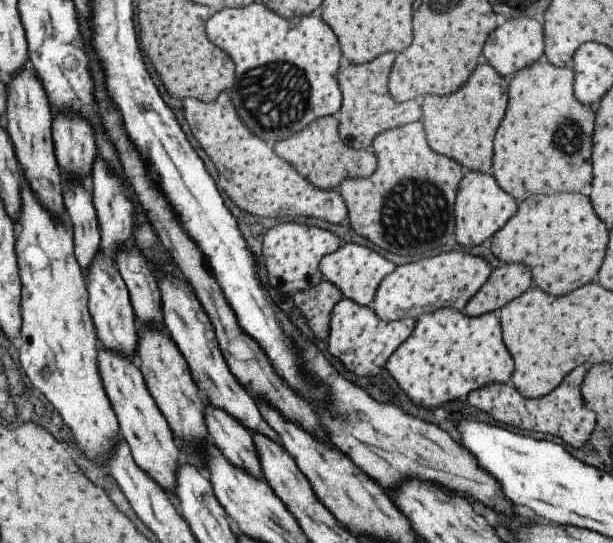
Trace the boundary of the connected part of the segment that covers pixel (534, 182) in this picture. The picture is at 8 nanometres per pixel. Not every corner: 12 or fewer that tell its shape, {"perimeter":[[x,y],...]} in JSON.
{"perimeter":[[572,65],[509,82],[493,178],[523,202],[591,182]]}

